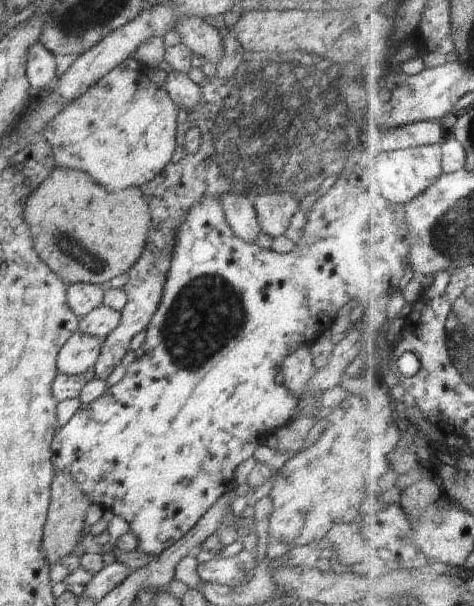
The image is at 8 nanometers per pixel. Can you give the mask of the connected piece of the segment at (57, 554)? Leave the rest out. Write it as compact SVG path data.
M55 473L54 481L50 488L49 508L47 520L44 524L42 545L46 563L51 567L59 563L64 557L78 552L78 542L85 532L86 508L90 505L88 497L80 491L76 481L68 473Z

